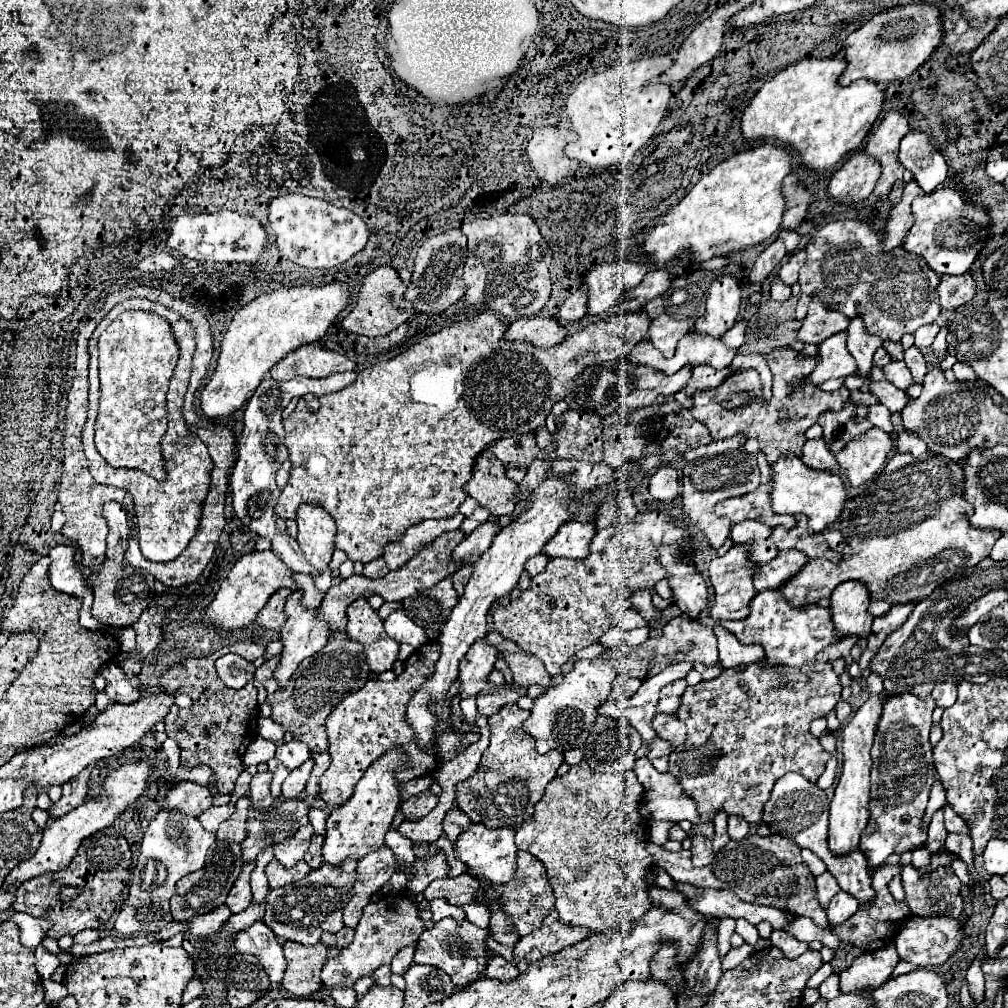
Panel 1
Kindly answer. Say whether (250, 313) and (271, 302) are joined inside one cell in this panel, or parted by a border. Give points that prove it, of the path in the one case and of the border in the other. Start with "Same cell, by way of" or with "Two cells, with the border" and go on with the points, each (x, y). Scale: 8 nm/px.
Same cell, by way of (260, 307)

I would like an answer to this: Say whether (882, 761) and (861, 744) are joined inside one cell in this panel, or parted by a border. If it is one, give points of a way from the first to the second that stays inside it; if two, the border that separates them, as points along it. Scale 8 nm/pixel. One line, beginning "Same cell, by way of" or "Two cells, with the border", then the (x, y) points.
Two cells, with the border (870, 799), (870, 773), (873, 765), (873, 759), (871, 758), (871, 748), (873, 747), (875, 734), (878, 734), (880, 715), (883, 713), (883, 711)

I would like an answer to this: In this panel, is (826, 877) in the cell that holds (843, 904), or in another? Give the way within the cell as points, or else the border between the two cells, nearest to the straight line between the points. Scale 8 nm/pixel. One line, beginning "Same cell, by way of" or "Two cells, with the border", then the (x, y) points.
Two cells, with the border (826, 909), (829, 905), (829, 902), (831, 901), (831, 898), (834, 898), (835, 894), (838, 894), (841, 890)

